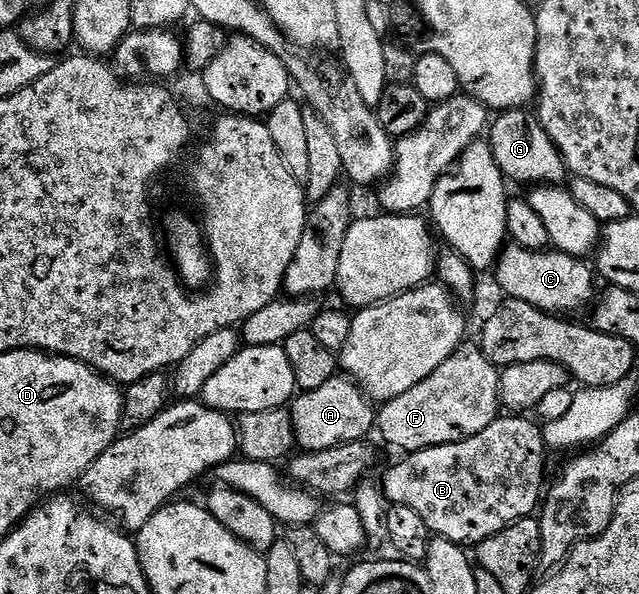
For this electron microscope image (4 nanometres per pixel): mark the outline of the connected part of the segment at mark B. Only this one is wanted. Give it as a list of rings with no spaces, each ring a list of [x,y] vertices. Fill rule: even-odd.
[[[503,415],[483,431],[467,440],[439,447],[421,449],[402,458],[381,479],[382,493],[388,504],[412,507],[423,518],[430,534],[451,539],[462,547],[473,547],[483,539],[498,534],[511,523],[532,516],[540,506],[545,482],[545,465],[549,448],[542,426],[523,415]]]

